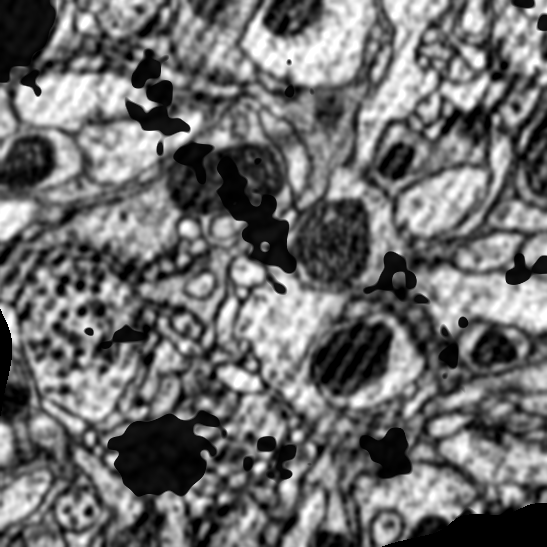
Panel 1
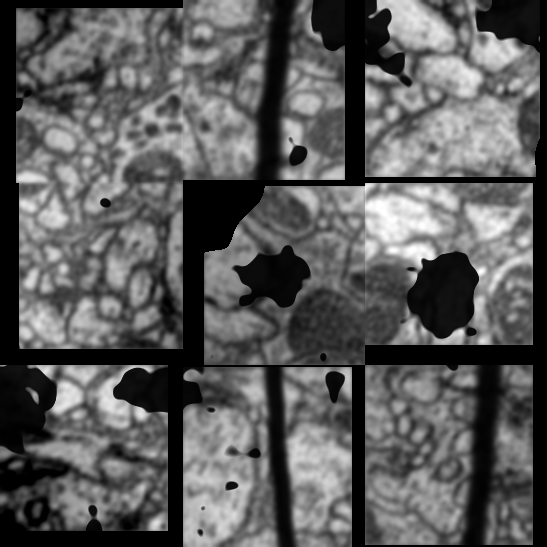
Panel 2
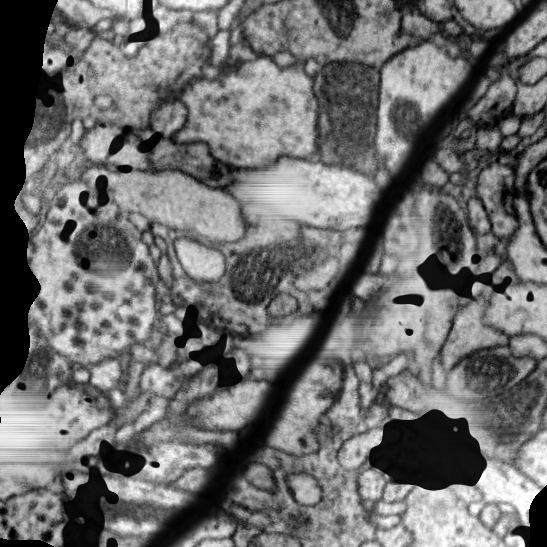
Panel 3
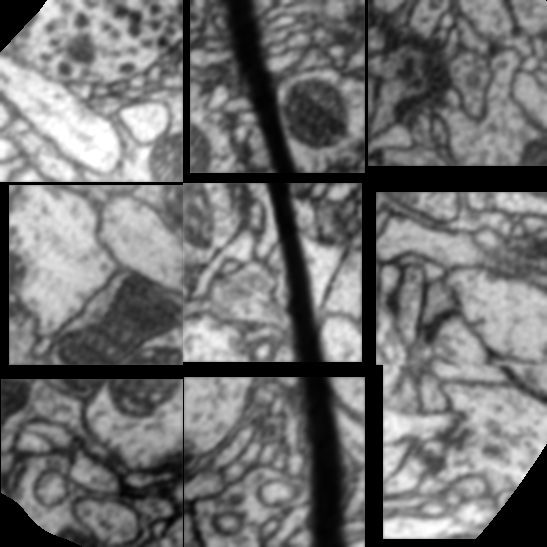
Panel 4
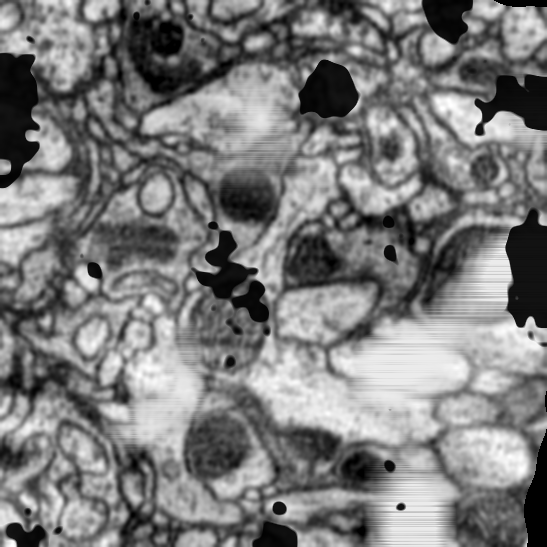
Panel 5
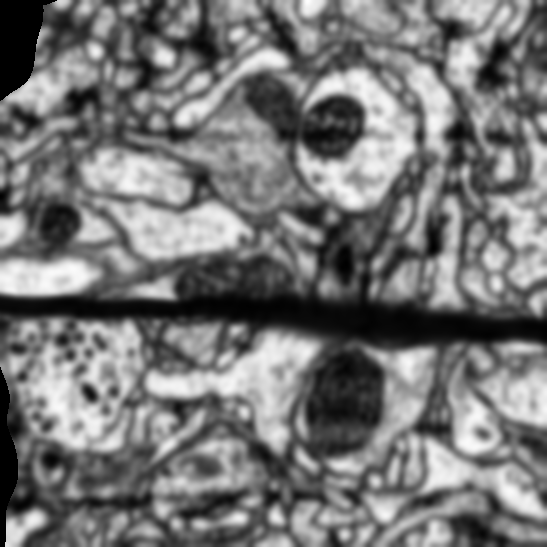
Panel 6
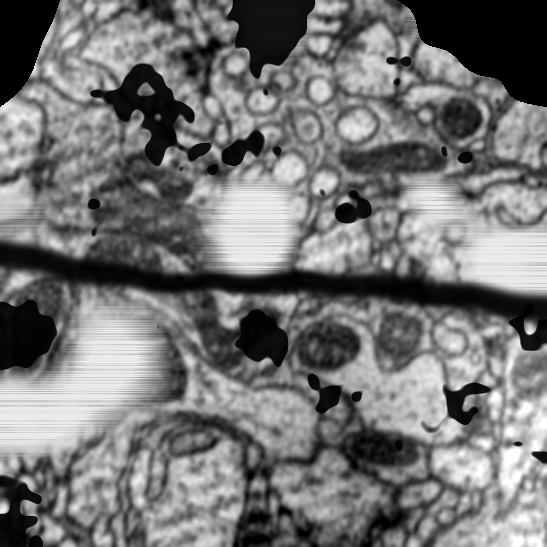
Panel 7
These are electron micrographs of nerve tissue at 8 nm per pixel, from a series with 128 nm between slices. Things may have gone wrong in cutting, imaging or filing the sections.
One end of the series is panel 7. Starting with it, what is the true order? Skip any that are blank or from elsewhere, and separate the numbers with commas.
7, 2, 3, 4, 6, 1, 5

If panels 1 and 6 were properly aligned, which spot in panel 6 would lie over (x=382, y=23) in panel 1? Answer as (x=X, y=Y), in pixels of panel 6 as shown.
(x=415, y=149)

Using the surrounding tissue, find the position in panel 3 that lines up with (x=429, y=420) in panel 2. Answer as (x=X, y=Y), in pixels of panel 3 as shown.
(x=379, y=504)

